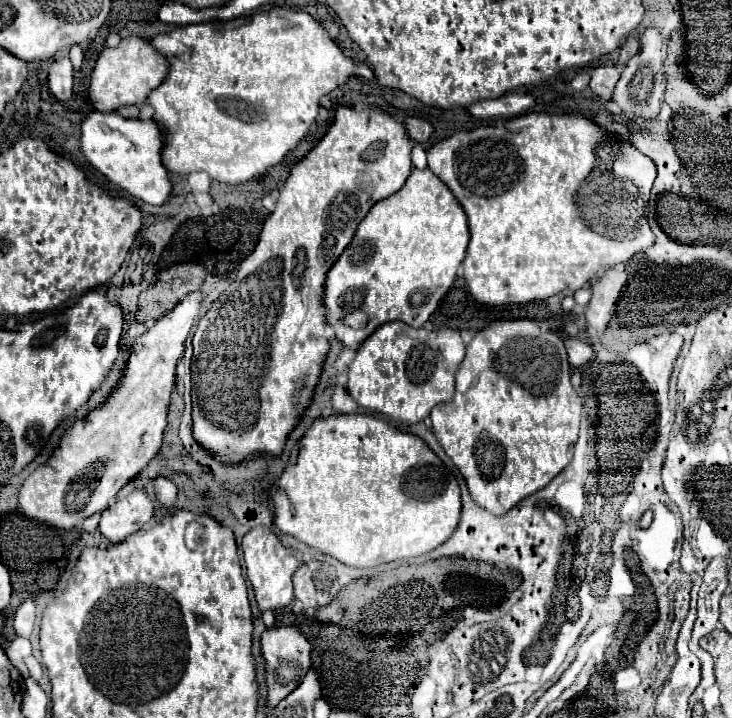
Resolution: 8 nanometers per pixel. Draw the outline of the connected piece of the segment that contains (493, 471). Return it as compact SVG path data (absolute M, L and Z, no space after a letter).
M498 320L482 328L466 346L466 358L456 372L454 398L434 406L430 418L434 436L462 472L476 504L492 514L504 514L568 466L578 440L582 408L582 398L570 384L570 364L560 336L542 332L532 320Z

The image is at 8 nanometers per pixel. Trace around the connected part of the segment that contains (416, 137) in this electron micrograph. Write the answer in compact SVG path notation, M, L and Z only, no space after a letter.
M406 118L404 120L404 128L406 128L406 136L412 140L412 142L426 142L432 134L432 124L422 120L422 118Z

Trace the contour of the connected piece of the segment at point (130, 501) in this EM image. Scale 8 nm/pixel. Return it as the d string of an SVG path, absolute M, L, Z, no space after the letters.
M136 490L128 498L114 502L102 512L100 532L112 542L120 542L126 536L138 532L152 516L154 502L146 492Z

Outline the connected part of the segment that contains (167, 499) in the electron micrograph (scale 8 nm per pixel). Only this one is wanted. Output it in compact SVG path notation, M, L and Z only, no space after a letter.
M156 478L154 480L154 490L156 490L156 498L164 508L174 508L176 504L176 484L170 478Z

